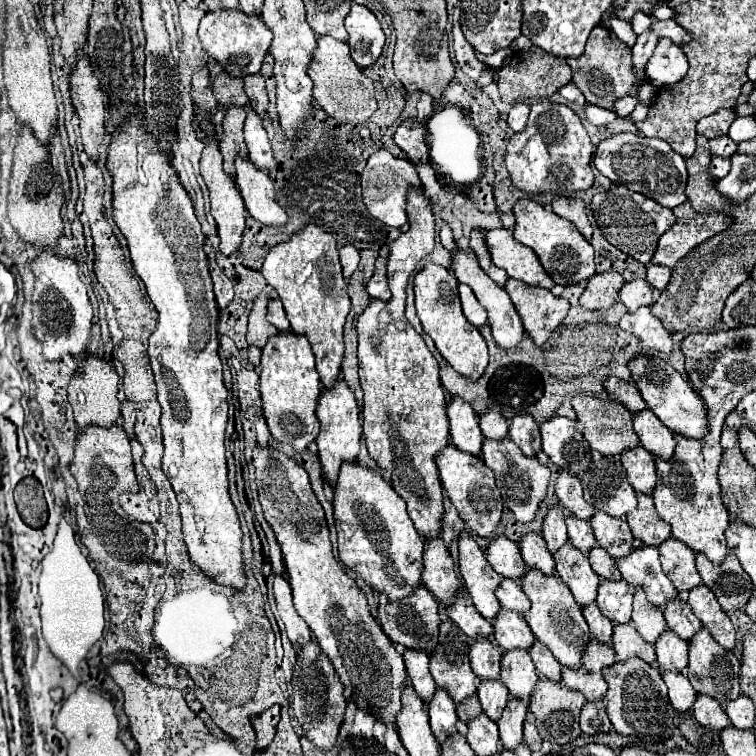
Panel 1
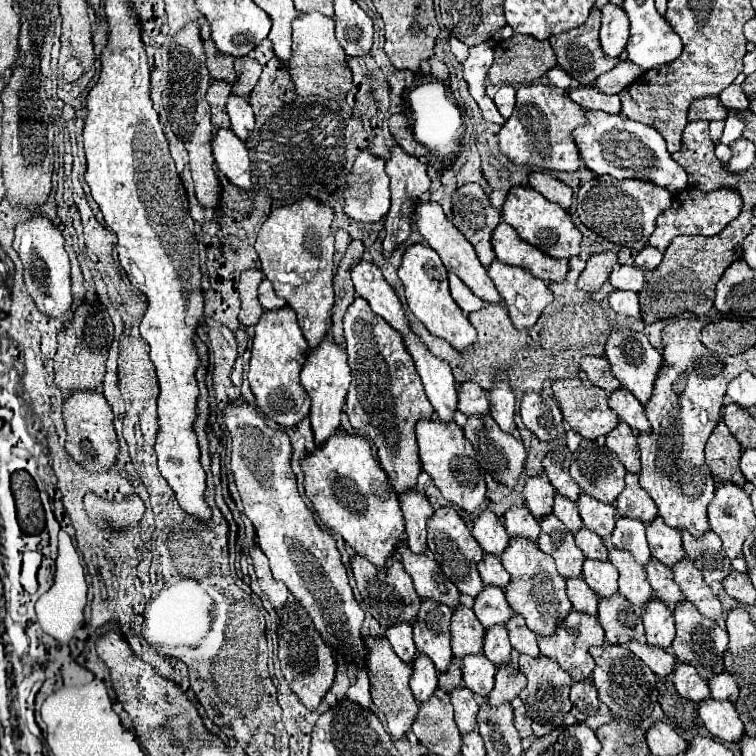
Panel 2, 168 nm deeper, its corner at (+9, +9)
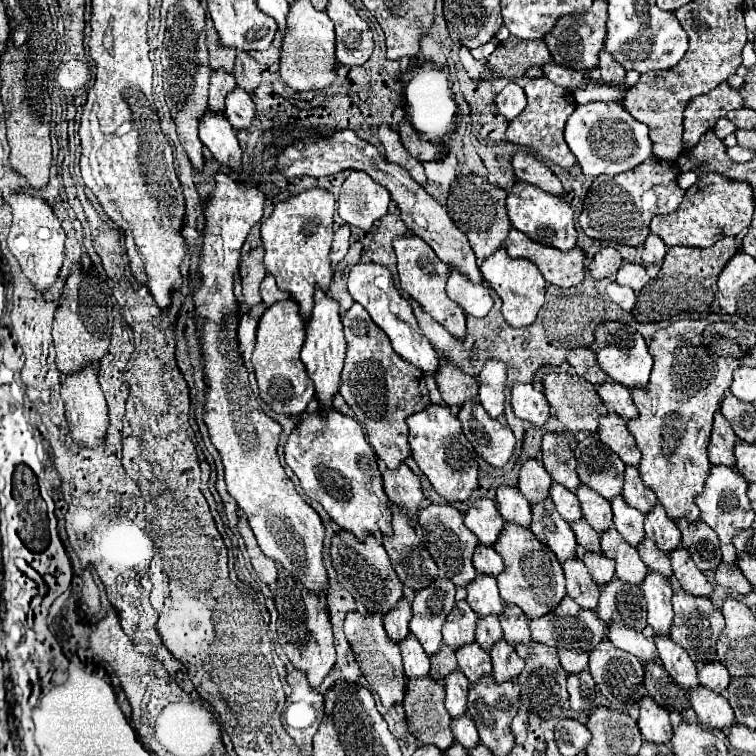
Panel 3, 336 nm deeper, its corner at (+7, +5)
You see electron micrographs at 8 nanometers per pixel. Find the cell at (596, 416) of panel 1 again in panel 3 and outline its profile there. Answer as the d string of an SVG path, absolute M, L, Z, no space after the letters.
M573 370L565 372L565 374L549 372L549 374L543 376L543 388L545 388L545 396L551 404L551 410L555 412L555 416L563 422L563 426L567 430L571 430L573 434L577 434L577 432L597 432L599 420L607 414L607 408L601 402L597 388L591 382L579 378Z

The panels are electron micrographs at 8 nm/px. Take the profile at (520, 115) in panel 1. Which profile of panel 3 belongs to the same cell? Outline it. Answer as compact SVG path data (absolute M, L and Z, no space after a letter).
M509 82L495 98L497 110L501 116L505 116L507 120L517 118L517 114L523 112L525 108L525 92L517 82Z

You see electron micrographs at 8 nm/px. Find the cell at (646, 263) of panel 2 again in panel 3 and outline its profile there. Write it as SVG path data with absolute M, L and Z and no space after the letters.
M649 234L645 244L643 244L643 264L655 264L661 266L663 258L665 258L667 246L663 244L663 240L657 234Z

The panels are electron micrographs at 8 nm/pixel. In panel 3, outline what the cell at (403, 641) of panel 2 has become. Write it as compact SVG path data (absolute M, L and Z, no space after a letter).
M407 592L403 596L403 602L385 616L385 632L391 642L399 644L409 636L409 620L411 620L411 598Z

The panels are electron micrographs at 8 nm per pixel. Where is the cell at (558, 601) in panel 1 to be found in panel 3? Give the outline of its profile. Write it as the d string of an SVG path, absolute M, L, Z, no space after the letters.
M505 524L503 534L499 536L499 542L495 544L495 550L505 562L505 570L497 578L501 598L507 604L519 606L527 614L529 620L549 614L567 596L567 592L565 592L565 576L563 576L559 560L555 558L555 554L547 546L543 546L535 538L535 534L529 528L523 530L521 526Z

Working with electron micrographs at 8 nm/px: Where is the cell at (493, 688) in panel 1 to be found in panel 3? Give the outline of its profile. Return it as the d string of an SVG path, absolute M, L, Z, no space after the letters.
M471 644L471 646L463 646L457 650L457 662L461 672L467 676L467 680L471 684L479 682L481 678L485 678L487 674L493 674L493 664L491 664L491 656L489 652L485 652L479 644Z

